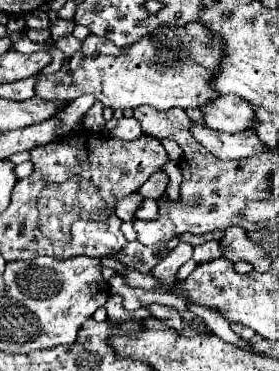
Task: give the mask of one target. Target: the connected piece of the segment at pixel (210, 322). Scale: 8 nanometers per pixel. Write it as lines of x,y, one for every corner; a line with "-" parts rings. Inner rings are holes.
189,307
189,309
191,309
195,315
203,317
205,323
207,323
207,327
209,327
217,337
227,339
227,341
233,343
233,345
239,345
239,347
243,347
243,349
251,349
251,351
253,351
253,347
251,347
247,341
243,341
241,337
237,337
237,335
231,331
229,323
227,323
225,319
221,319
219,315
213,315
213,311
201,311
201,307

